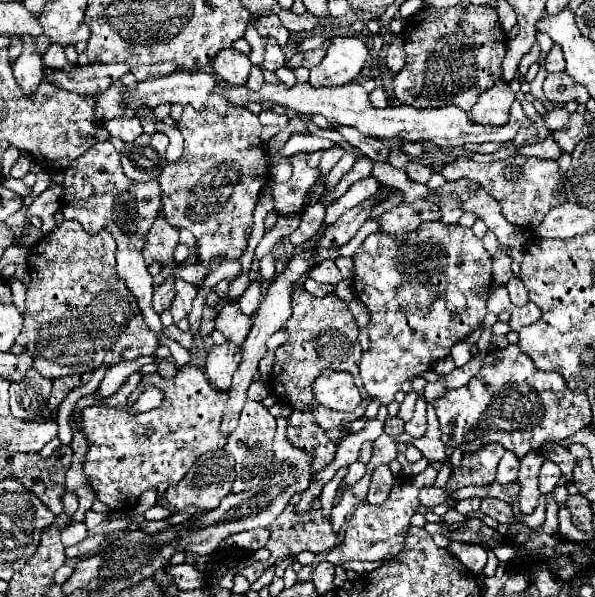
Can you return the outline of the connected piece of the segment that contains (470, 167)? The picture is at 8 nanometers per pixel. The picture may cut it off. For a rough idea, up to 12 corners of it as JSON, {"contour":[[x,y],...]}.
{"contour":[[457,158],[447,180],[479,182],[505,220],[537,228],[553,206],[561,174],[553,160],[477,164]]}

